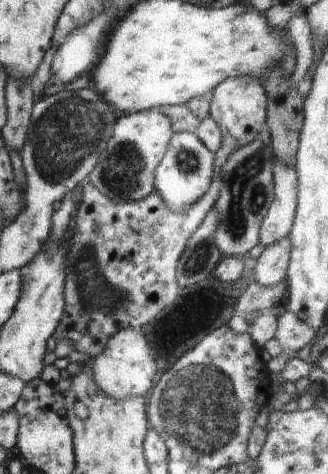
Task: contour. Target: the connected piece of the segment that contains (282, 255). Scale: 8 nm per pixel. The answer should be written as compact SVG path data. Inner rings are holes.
M289 238L266 247L253 268L252 280L263 287L279 287L286 280L290 251Z

